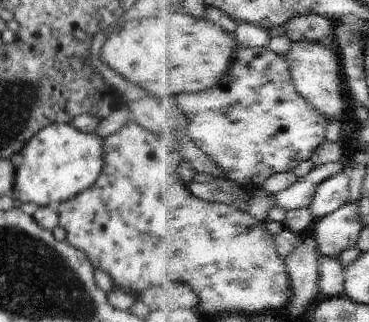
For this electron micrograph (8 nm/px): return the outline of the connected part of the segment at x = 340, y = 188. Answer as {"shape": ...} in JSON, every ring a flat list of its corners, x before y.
{"shape":[[344,171,320,185,311,205,316,220,336,213,352,199,352,174]]}

